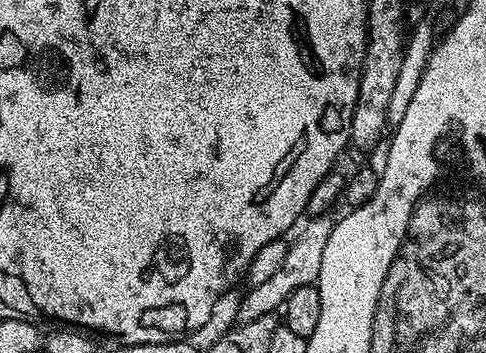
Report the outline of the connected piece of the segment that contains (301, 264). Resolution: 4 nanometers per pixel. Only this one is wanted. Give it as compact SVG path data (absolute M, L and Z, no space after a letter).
M322 215L318 218L311 218L297 231L298 236L291 239L288 254L284 258L284 265L272 276L270 280L256 286L250 286L242 303L238 306L239 323L251 322L259 319L260 316L277 313L297 288L315 285L318 281L321 261L324 256L324 247L331 234L334 220L331 215Z

